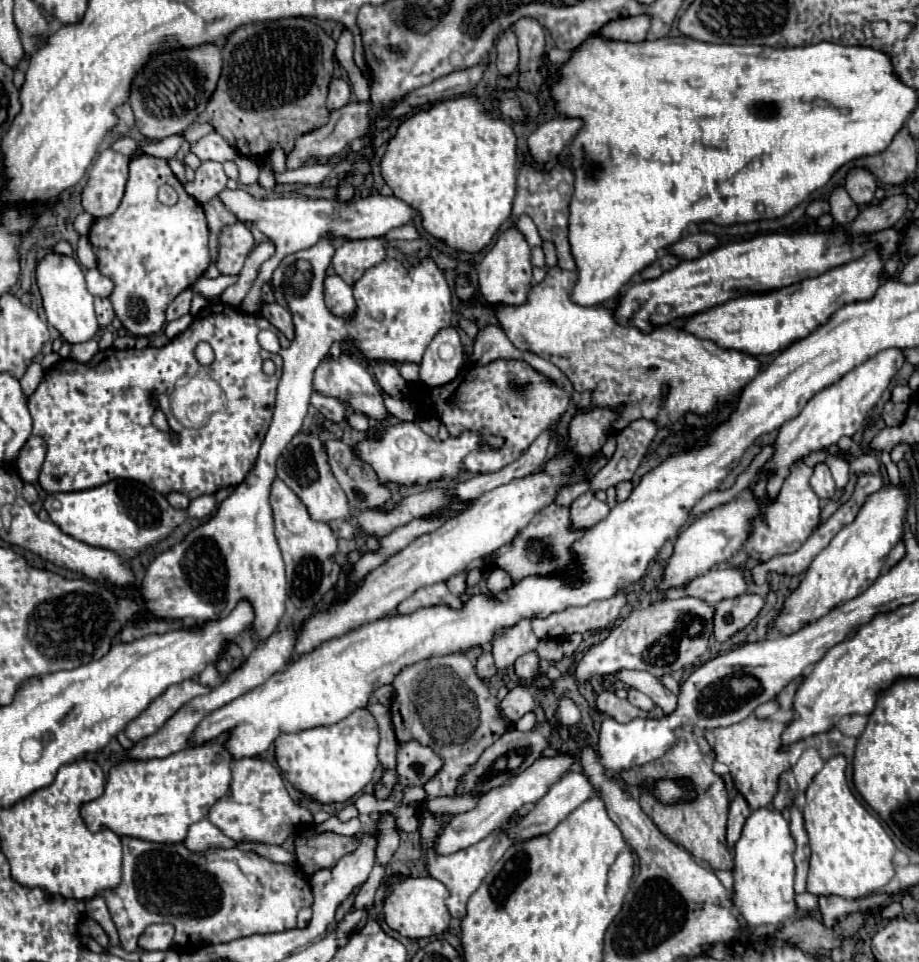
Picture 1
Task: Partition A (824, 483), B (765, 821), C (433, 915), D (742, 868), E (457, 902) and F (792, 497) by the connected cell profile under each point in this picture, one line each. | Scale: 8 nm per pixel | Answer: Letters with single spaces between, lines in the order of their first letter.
A
B D
C
E
F

